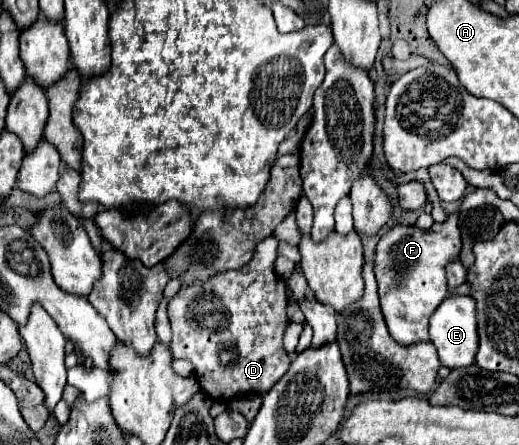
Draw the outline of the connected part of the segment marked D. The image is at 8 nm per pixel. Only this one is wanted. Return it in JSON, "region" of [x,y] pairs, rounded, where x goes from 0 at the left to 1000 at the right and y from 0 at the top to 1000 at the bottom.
{"region":[[[511,535],[495,553],[491,575],[464,607],[441,607],[426,625],[407,625],[403,634],[376,634],[368,643],[349,643],[341,665],[326,679],[322,706],[333,742],[329,791],[333,804],[364,809],[376,822],[376,849],[387,876],[407,899],[445,899],[449,890],[491,881],[511,885],[557,827],[561,804],[545,782],[545,751],[557,733],[549,688],[553,688],[553,638],[530,616],[526,589],[534,580],[534,539]]]}

